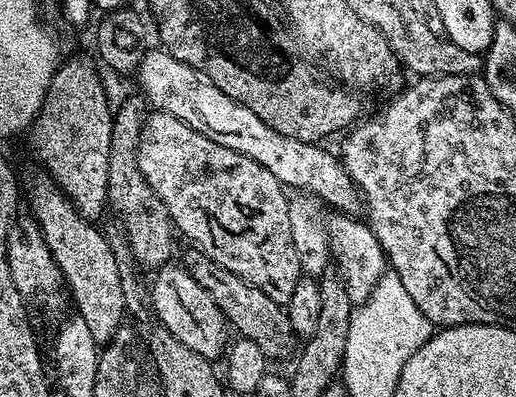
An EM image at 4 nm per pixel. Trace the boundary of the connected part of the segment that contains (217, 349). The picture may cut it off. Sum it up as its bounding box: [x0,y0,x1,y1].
[150,264,230,362]

